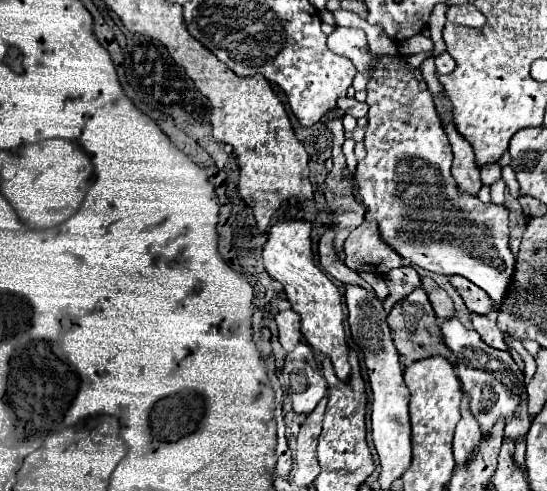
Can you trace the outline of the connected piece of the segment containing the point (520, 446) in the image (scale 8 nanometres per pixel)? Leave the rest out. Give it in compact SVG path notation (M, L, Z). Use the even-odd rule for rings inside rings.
M521 436L515 443L514 460L525 472L526 436Z

